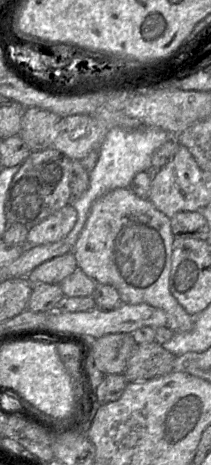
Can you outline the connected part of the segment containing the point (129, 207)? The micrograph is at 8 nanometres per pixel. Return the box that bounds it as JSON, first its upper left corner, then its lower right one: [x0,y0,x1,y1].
[72,188,193,333]

